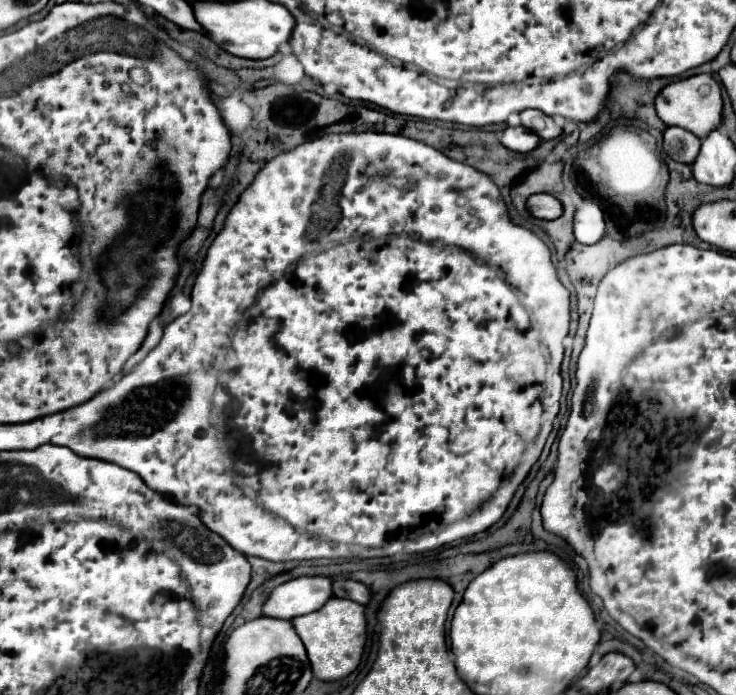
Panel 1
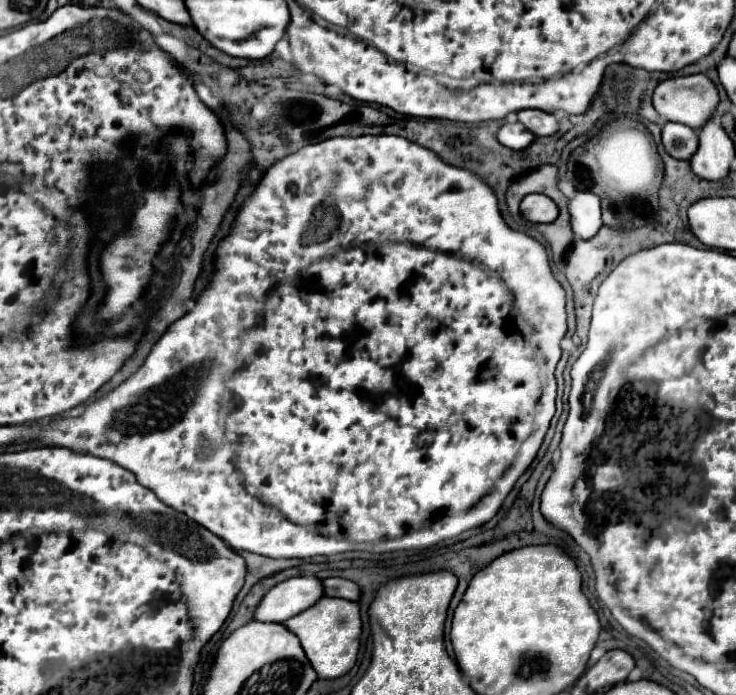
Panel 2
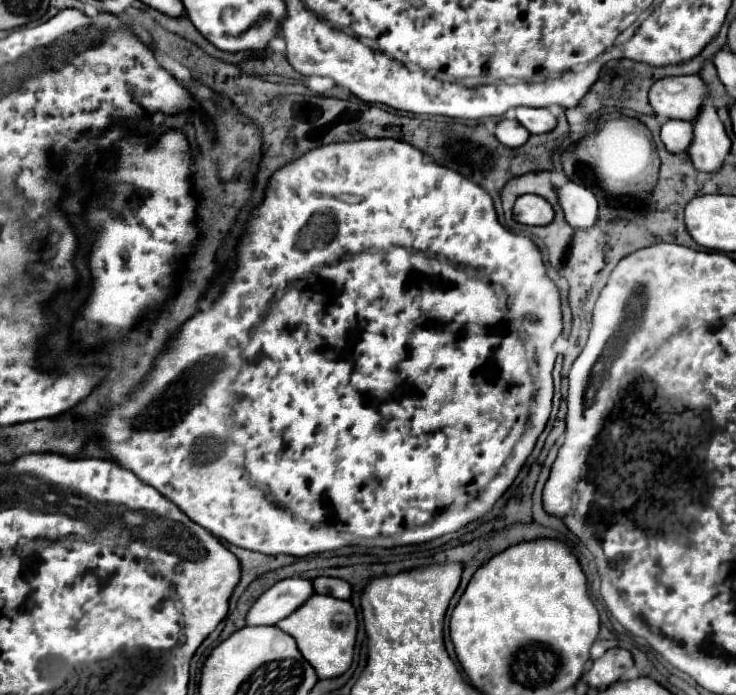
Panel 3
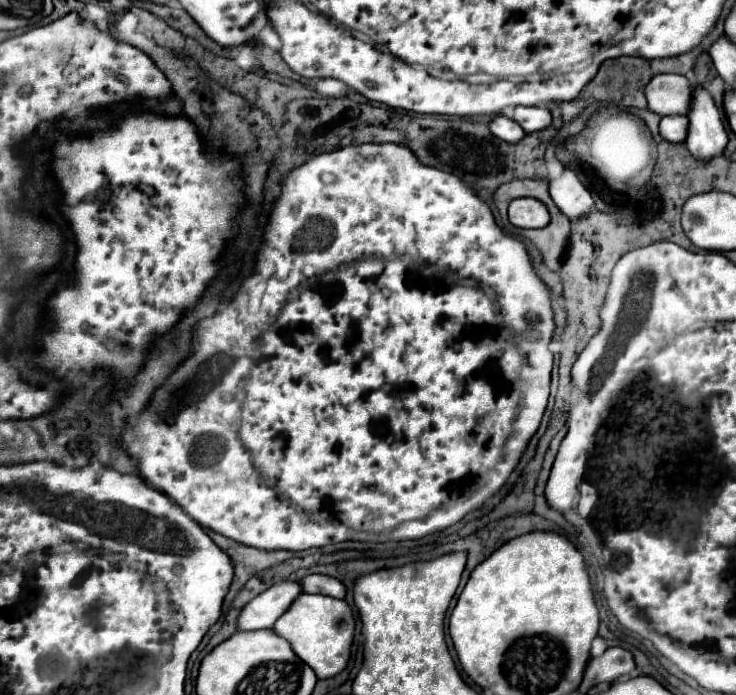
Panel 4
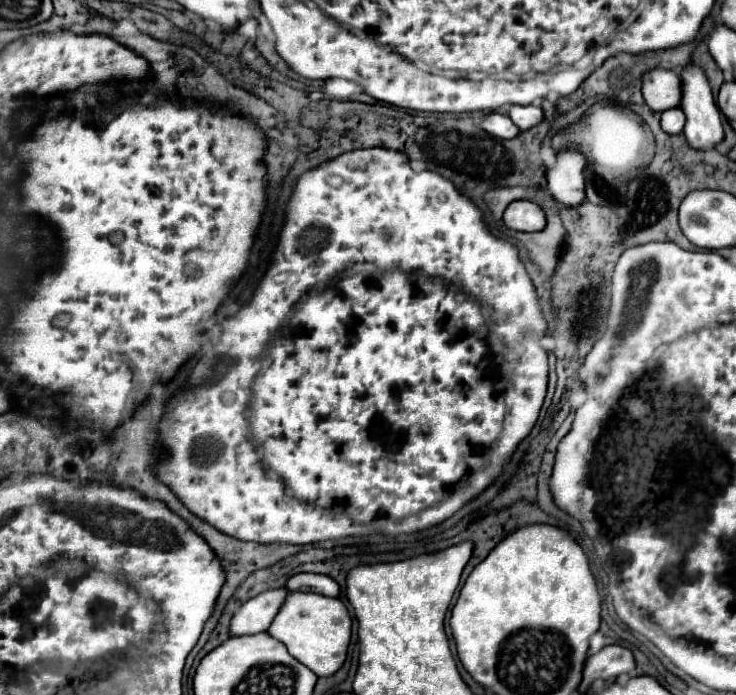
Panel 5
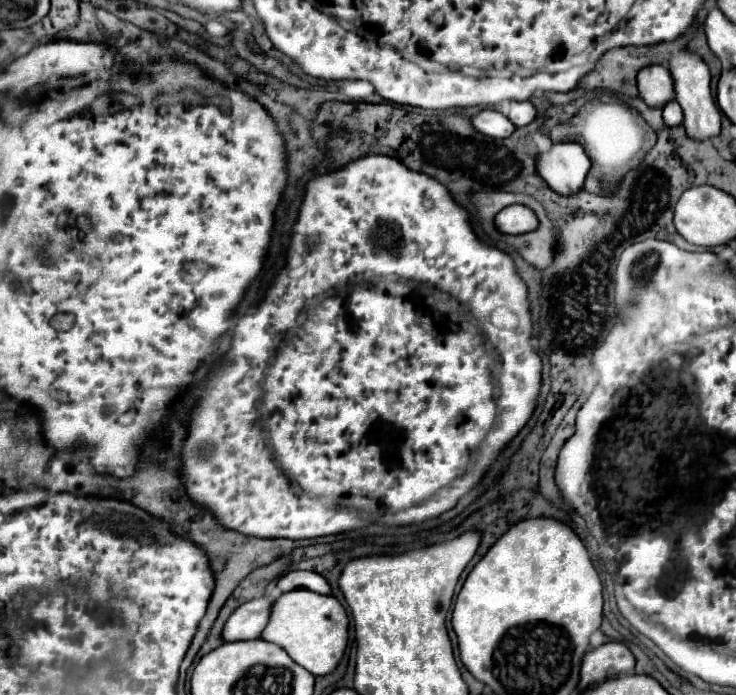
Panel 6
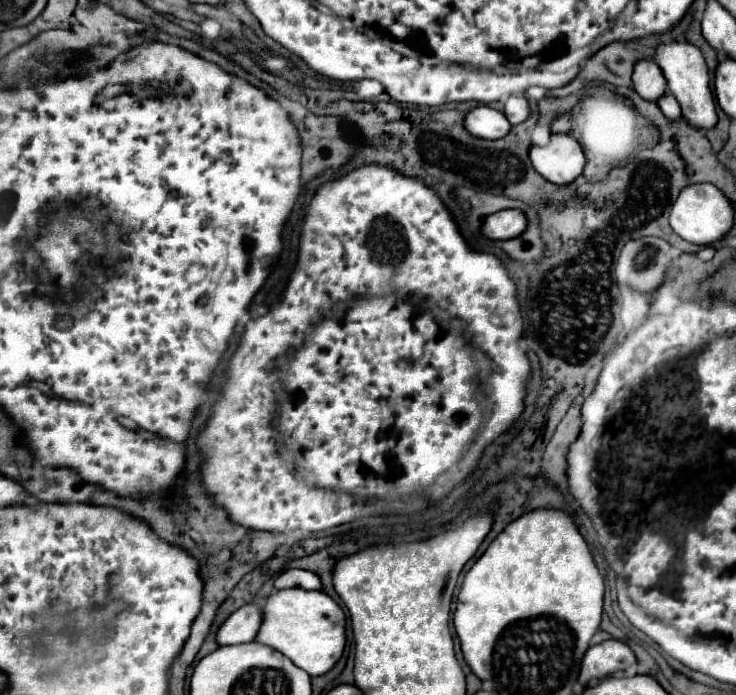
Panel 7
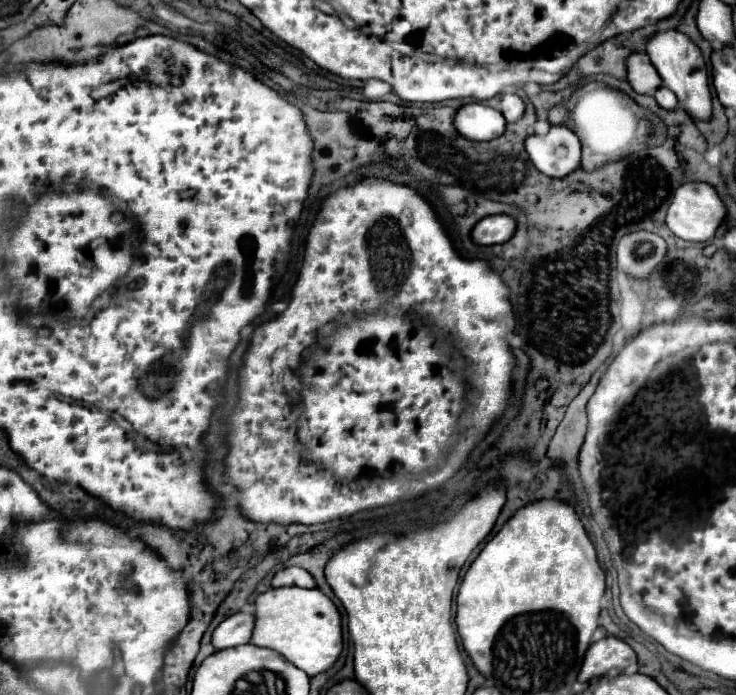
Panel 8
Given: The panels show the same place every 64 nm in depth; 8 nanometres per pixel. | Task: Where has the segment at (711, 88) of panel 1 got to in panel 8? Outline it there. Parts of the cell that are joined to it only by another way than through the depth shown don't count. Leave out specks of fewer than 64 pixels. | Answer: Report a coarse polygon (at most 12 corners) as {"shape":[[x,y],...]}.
{"shape":[[644,52],[626,58],[626,80],[654,94],[662,80]]}

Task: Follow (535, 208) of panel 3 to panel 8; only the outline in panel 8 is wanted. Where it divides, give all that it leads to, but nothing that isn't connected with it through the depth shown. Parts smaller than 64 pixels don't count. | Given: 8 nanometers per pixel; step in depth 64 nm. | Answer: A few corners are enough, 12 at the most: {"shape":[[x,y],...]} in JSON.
{"shape":[[488,216],[472,228],[478,246],[504,244],[516,222],[510,216]]}

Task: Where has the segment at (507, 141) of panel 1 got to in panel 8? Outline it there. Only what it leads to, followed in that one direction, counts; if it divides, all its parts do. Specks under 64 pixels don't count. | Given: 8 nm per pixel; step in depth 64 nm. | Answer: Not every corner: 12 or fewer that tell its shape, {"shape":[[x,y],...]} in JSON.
{"shape":[[482,102],[454,116],[458,134],[474,142],[494,140],[504,116]]}

